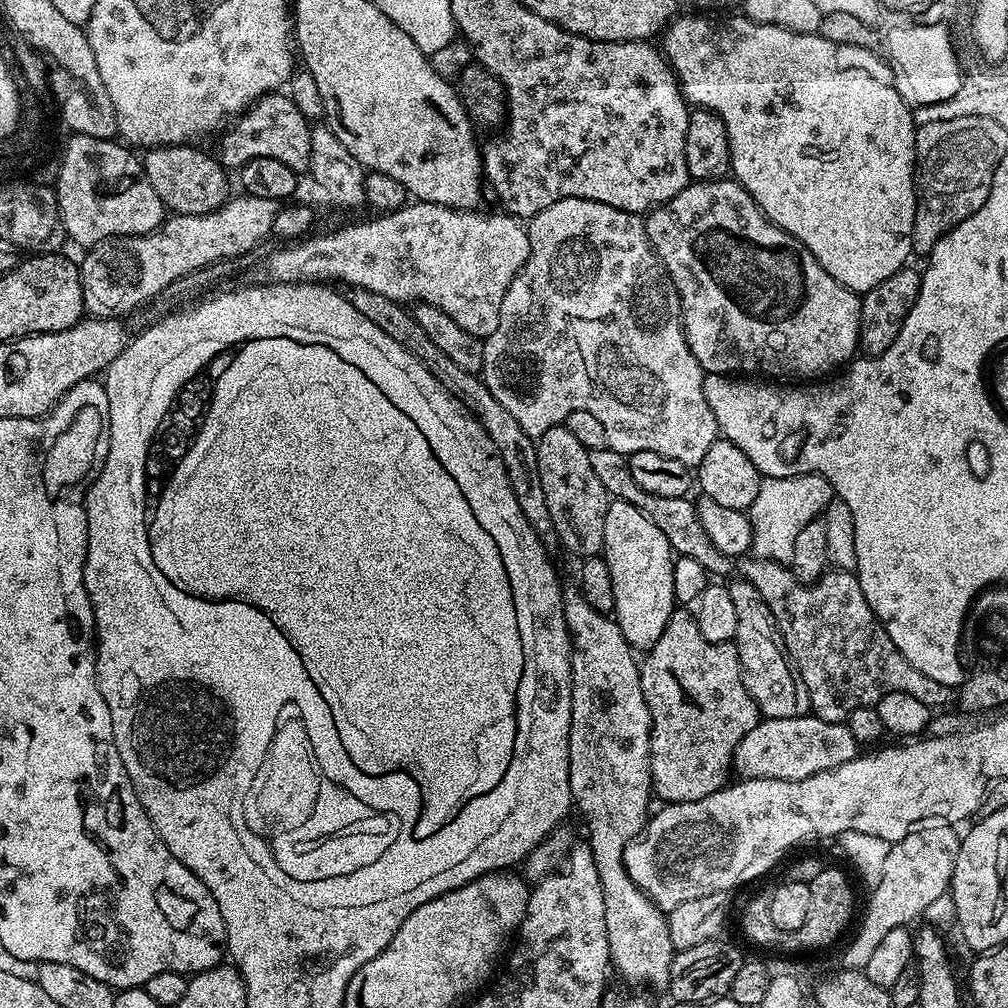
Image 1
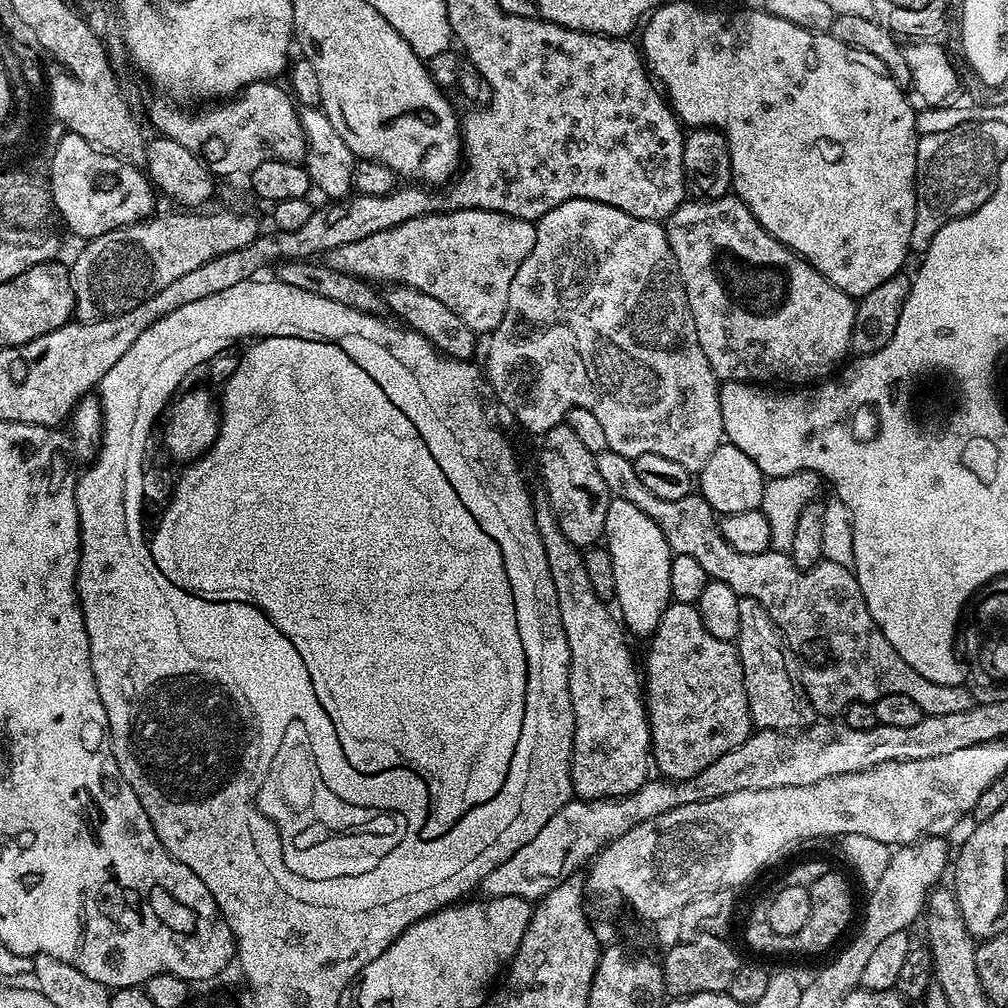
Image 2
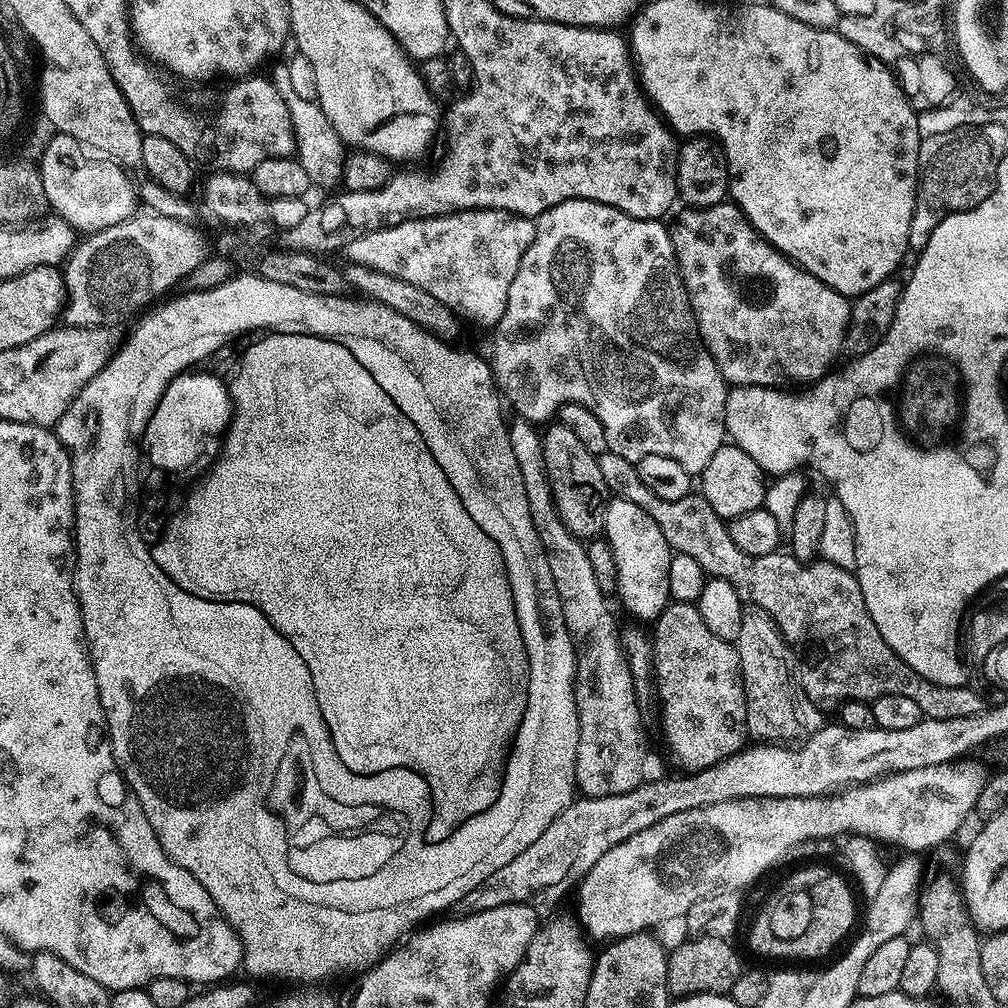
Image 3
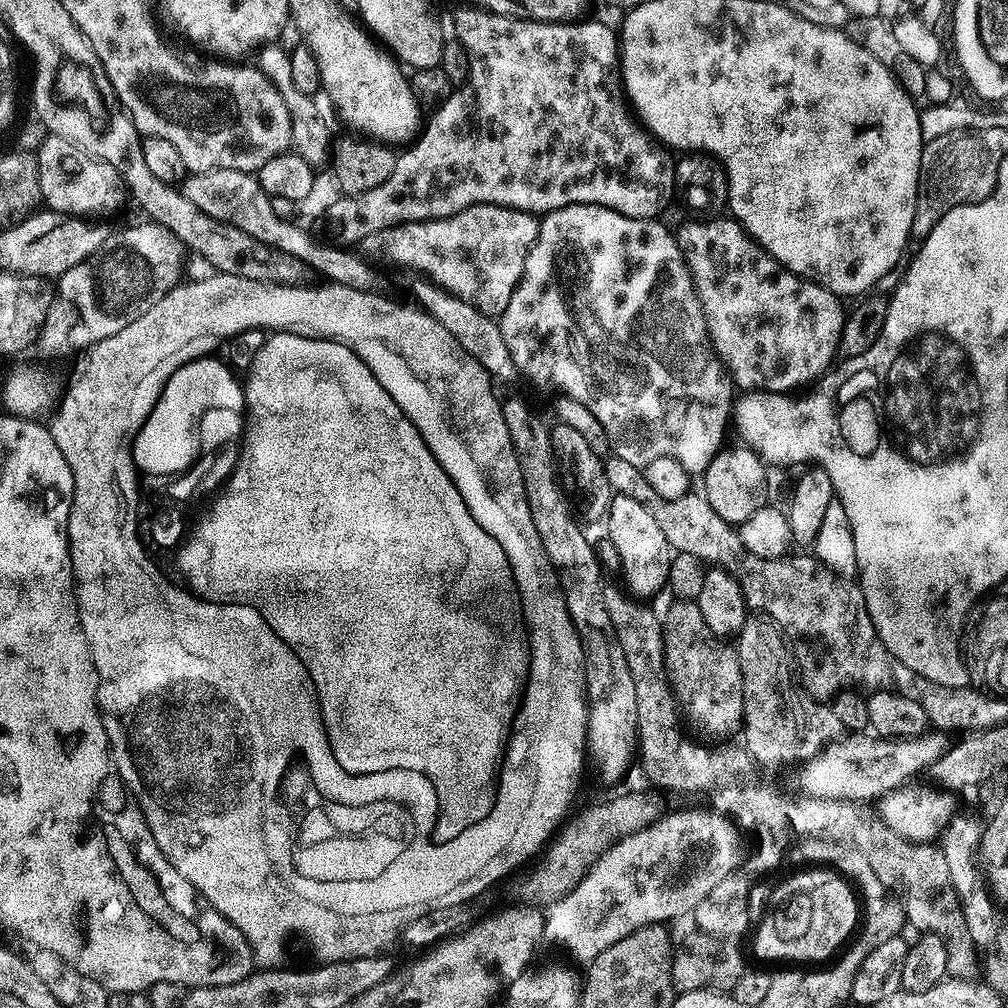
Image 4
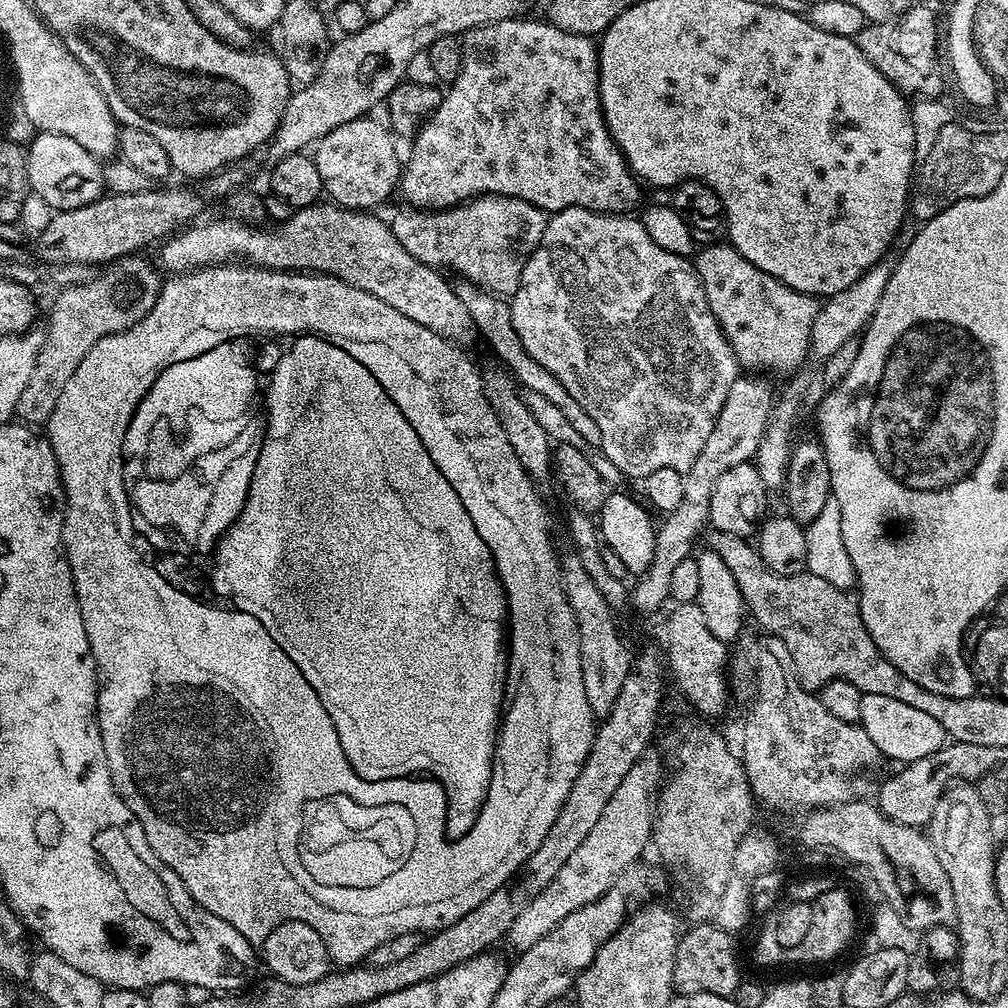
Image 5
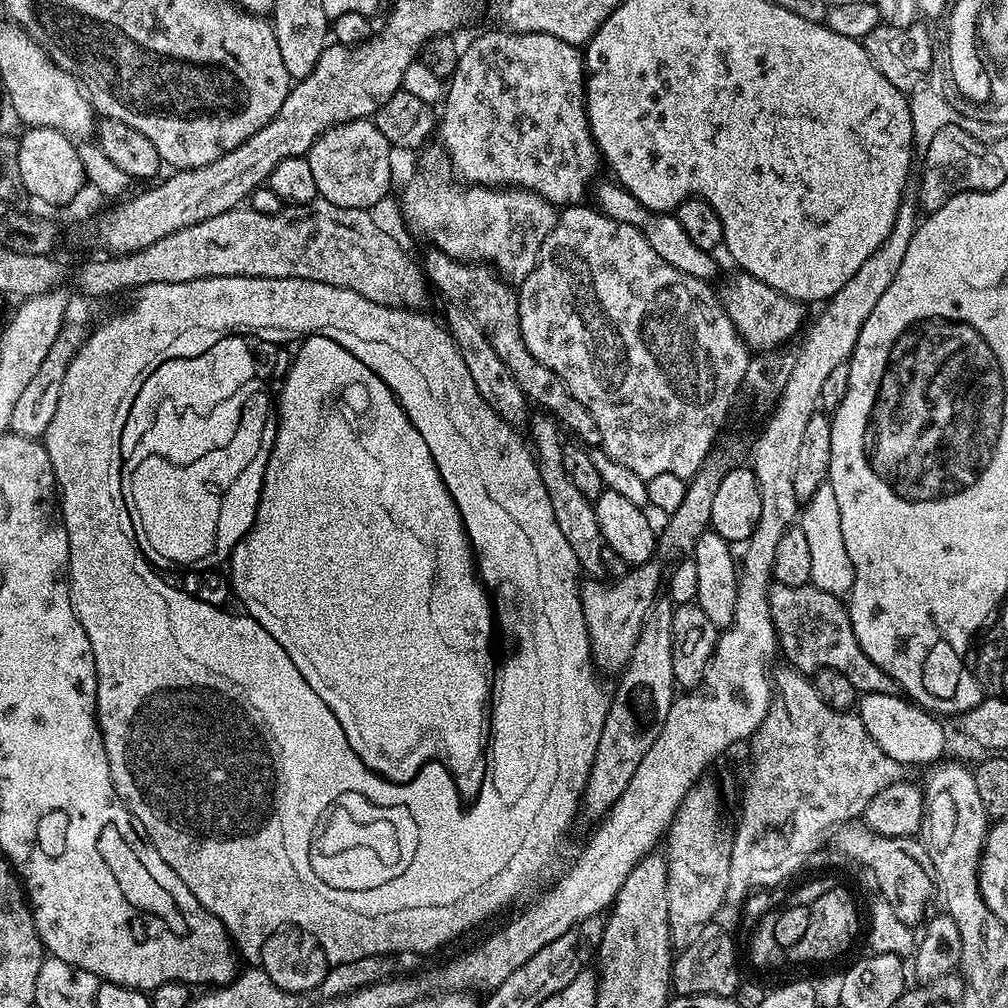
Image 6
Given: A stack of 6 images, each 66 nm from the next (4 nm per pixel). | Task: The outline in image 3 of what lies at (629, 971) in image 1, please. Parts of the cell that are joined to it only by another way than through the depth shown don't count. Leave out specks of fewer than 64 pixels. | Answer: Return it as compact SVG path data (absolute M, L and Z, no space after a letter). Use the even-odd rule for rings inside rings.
M516 418L509 423L508 433L518 470L522 470L530 518L550 562L550 574L554 574L554 586L562 602L562 618L576 648L576 709L580 727L576 786L585 797L626 794L642 782L646 745L640 729L641 705L636 699L628 660L620 648L621 629L616 628L611 610L604 608L606 598L598 590L585 541L572 533L558 514L546 474L541 429L535 423Z

